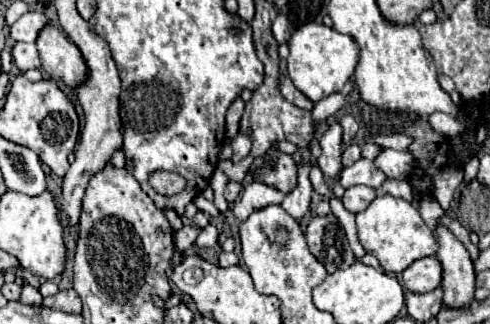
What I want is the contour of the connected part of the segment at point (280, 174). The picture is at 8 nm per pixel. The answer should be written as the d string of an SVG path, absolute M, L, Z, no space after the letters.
M271 147L265 155L255 157L249 173L253 181L261 181L283 193L291 193L297 187L297 163L291 155Z

